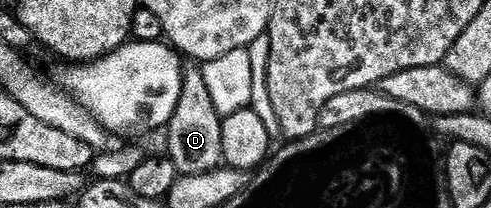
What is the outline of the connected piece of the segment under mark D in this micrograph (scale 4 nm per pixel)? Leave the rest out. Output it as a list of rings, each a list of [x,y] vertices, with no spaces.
[[[193,61],[186,62],[181,77],[179,105],[167,128],[167,134],[169,134],[167,157],[176,165],[180,174],[198,175],[199,173],[216,171],[218,167],[222,166],[222,118],[223,116],[215,109],[215,101],[211,101],[209,86],[207,81],[203,81],[200,66]]]

